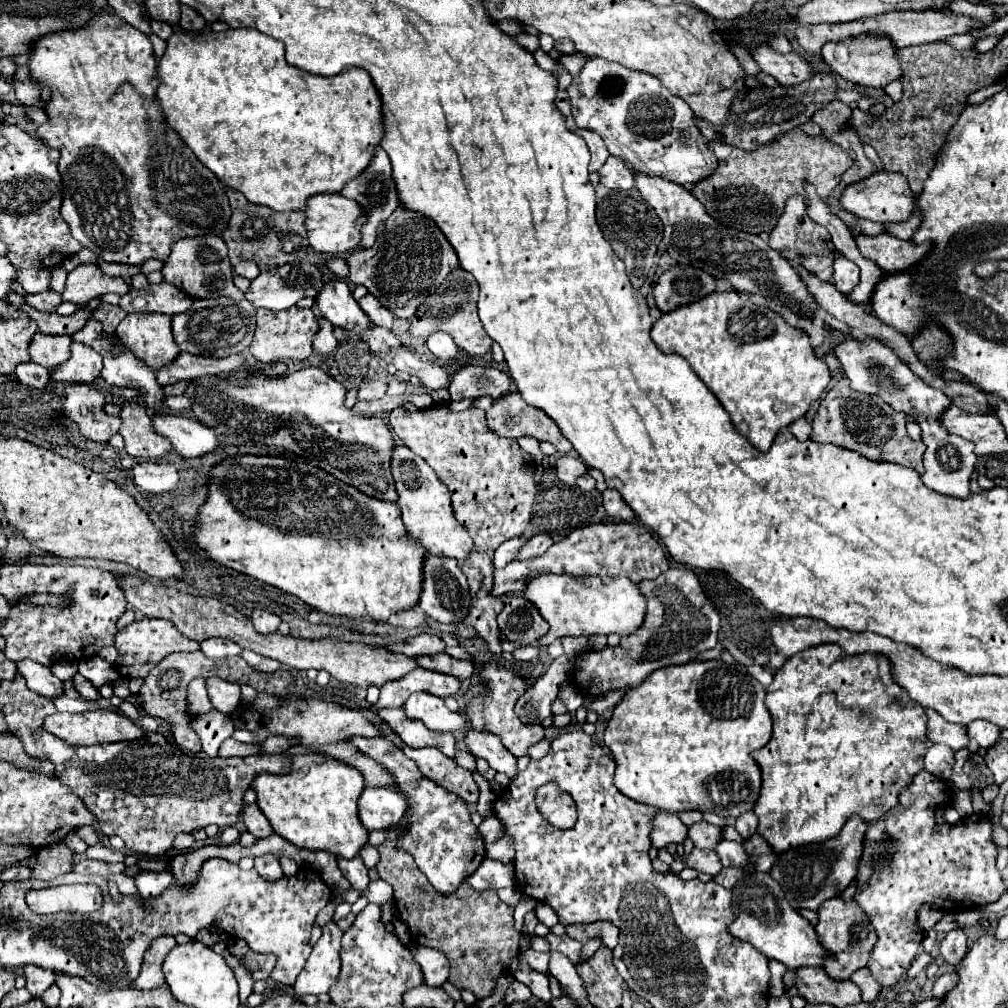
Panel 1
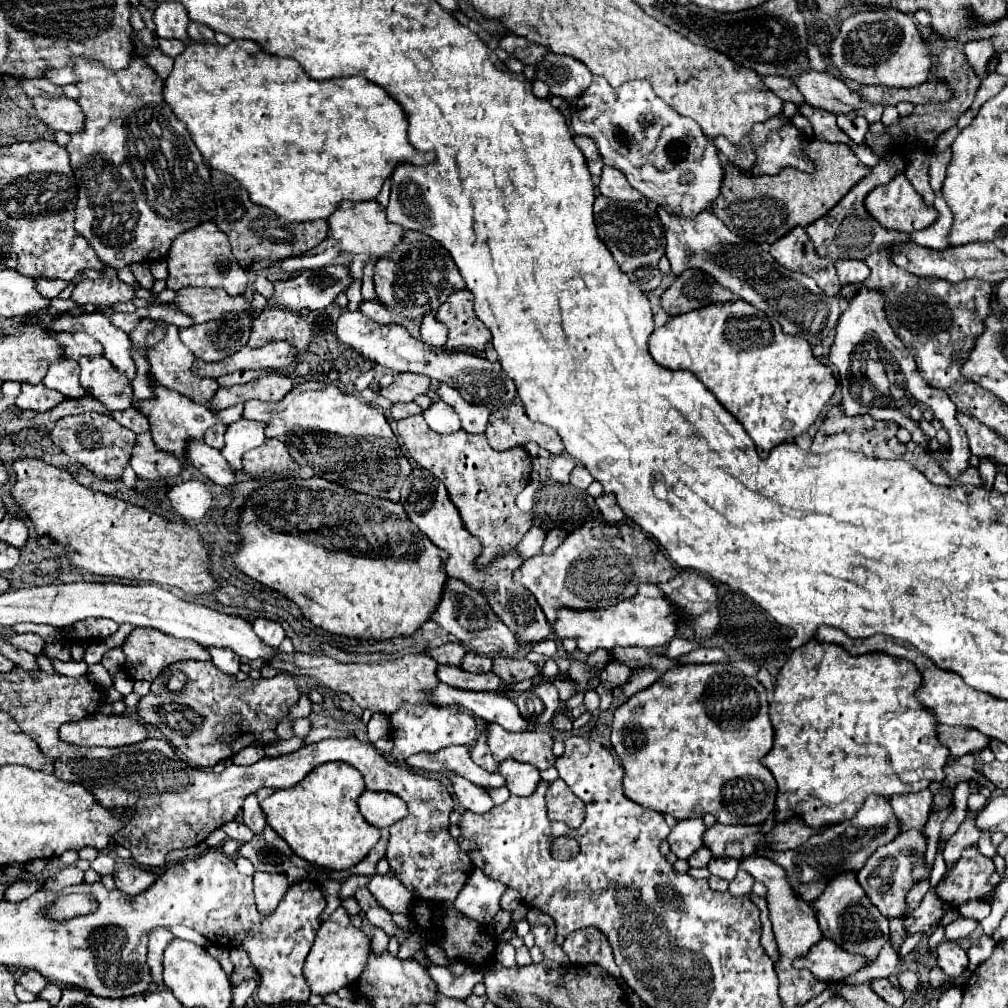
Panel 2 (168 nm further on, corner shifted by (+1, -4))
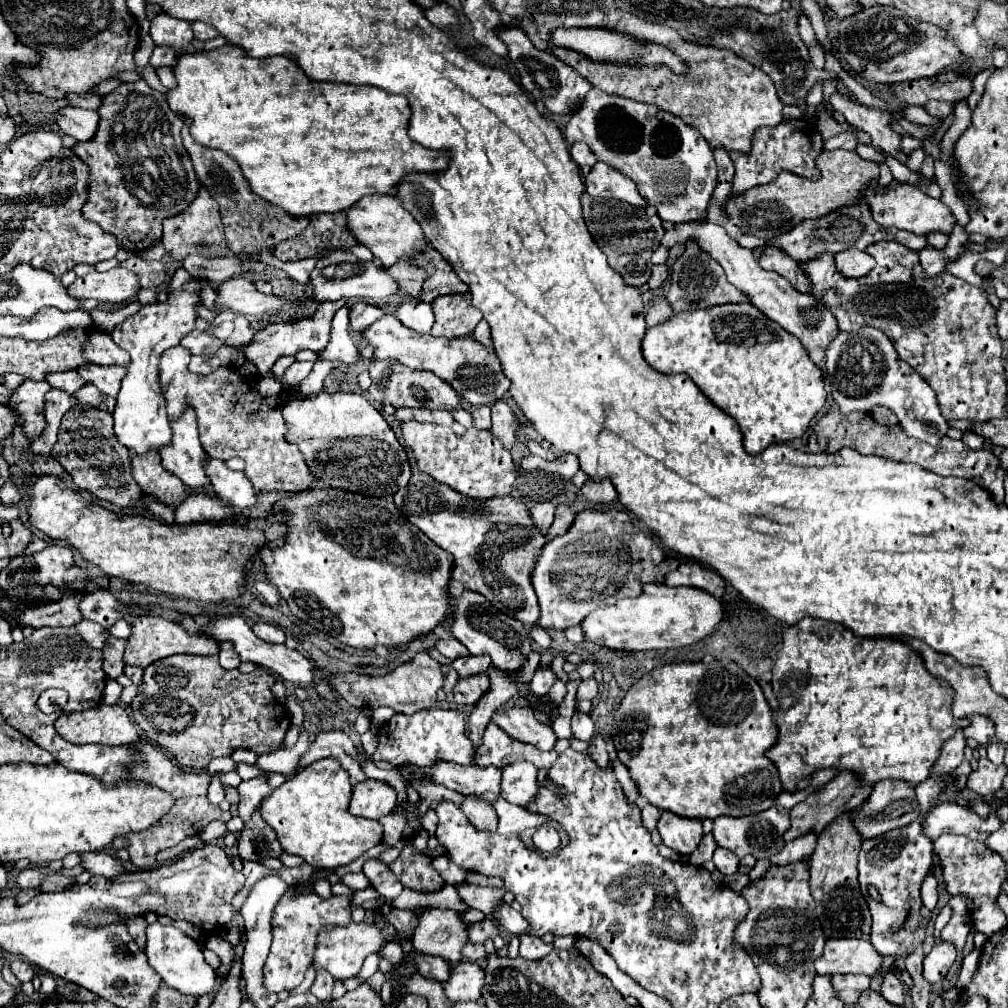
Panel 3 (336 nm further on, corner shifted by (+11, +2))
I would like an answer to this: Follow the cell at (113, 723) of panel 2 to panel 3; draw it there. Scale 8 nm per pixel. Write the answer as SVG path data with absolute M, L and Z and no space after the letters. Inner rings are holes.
M98 705L88 711L60 715L56 731L70 743L130 745L140 739L138 727L120 705Z

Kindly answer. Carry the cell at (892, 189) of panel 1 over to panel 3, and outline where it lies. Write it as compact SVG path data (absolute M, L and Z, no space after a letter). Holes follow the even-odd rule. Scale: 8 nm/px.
M894 181L894 187L880 187L880 185L868 185L864 191L866 203L870 205L872 217L882 227L896 227L904 229L916 235L926 235L928 231L942 231L950 233L954 225L954 217L946 205L942 205L940 199L932 199L926 193L922 193L918 187Z

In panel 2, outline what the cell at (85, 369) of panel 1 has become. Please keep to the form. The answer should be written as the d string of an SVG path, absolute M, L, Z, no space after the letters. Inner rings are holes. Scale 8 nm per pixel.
M106 357L80 359L78 363L82 367L80 385L94 393L94 397L108 409L128 409L132 405L130 381L120 371L114 371Z

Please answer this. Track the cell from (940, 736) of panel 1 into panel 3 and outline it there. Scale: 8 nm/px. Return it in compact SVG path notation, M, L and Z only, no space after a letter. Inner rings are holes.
M972 715L970 717L970 725L964 727L964 737L966 739L974 739L980 745L988 745L994 741L994 729L992 729L992 721L980 717L980 715Z

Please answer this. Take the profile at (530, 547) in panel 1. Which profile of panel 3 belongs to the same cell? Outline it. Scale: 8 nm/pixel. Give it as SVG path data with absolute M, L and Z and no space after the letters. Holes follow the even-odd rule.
M560 505L560 507L556 509L556 517L554 517L554 523L552 523L552 525L550 525L550 529L548 529L546 539L556 539L556 537L564 535L564 533L568 531L568 527L572 525L574 517L576 517L576 515L572 513L572 509L570 509L570 507Z

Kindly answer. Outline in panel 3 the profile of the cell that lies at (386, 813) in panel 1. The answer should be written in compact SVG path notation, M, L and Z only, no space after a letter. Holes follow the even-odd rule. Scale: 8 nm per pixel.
M362 781L352 789L350 813L366 819L380 819L394 811L396 807L396 791L384 781Z

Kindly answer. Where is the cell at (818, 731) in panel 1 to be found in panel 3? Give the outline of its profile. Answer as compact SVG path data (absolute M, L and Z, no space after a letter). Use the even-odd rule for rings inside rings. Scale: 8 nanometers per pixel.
M804 617L804 621L792 625L784 633L782 649L778 653L774 667L772 667L772 687L774 687L774 695L776 695L778 703L780 703L780 709L774 711L774 721L778 725L778 739L766 751L766 755L776 765L780 781L782 781L782 789L788 793L796 793L798 783L804 777L808 777L816 769L826 769L826 767L854 773L860 787L870 787L870 785L878 783L880 779L902 779L902 781L908 781L910 785L918 785L920 781L924 781L930 775L930 767L934 765L944 741L948 741L948 737L952 737L958 727L968 725L968 719L952 717L952 711L950 711L952 689L948 689L948 685L944 685L944 681L936 681L930 673L924 673L924 663L920 661L920 655L912 653L912 649L908 649L908 645L892 641L888 637L882 637L882 639L880 637L856 637L854 633L848 633L848 629L844 629L842 625L824 625L822 621L812 621L810 617Z

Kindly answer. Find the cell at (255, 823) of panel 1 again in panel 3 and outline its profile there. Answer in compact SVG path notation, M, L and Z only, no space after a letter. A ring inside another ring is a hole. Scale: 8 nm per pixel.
M256 777L250 781L242 781L238 785L240 801L238 801L238 817L242 821L248 821L252 813L258 809L264 795L268 795L272 789L266 785L266 777Z

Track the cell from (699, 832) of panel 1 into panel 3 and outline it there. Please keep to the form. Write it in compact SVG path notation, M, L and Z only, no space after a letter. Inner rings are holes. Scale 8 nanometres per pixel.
M776 807L766 809L764 813L756 813L756 815L748 815L748 817L716 817L714 819L714 827L712 827L712 835L714 841L718 843L718 847L726 847L730 849L734 855L738 855L740 859L746 855L754 855L756 859L770 859L772 855L776 855L782 847L784 847L784 831L790 825L790 817L784 813L778 813Z

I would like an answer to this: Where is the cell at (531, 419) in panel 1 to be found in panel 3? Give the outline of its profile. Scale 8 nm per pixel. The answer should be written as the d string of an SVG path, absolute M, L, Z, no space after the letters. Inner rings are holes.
M496 401L492 405L492 427L490 433L506 447L512 449L518 441L518 417L514 415L514 411L504 403L504 401Z

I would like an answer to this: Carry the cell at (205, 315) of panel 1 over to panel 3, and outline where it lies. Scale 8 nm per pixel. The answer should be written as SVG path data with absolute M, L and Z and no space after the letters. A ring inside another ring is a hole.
M190 331L188 337L184 337L180 343L192 351L192 355L214 355L224 345L222 339L210 337L204 331Z

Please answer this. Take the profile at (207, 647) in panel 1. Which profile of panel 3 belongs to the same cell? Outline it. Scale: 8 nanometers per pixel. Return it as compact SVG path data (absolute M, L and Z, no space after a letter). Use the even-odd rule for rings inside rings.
M220 645L218 659L224 669L236 669L240 665L240 659L236 657L236 653L232 653L232 645Z

